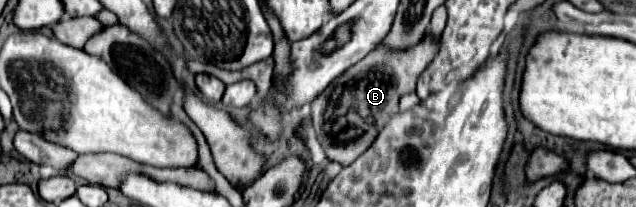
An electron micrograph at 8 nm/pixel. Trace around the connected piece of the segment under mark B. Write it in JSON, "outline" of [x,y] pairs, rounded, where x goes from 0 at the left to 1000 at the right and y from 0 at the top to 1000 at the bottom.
{"outline":[[[673,174],[657,222],[632,251],[594,222],[569,300],[531,367],[491,502],[491,599],[516,763],[541,802],[553,792],[557,763],[588,686],[594,628],[619,551],[626,473],[654,435],[654,377],[676,309],[686,251],[689,213]]]}

